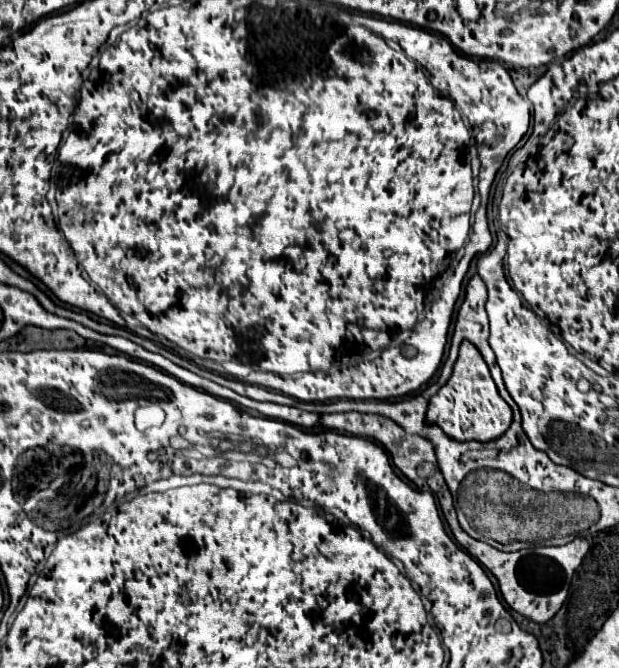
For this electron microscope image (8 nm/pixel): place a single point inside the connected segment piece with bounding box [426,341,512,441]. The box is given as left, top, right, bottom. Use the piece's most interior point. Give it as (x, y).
(469, 406)

